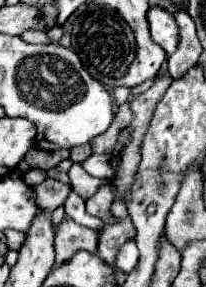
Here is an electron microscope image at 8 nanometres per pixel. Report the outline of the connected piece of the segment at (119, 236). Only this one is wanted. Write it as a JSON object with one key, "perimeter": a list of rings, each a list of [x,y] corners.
{"perimeter":[[[119,218],[115,224],[105,224],[103,234],[99,238],[99,248],[97,248],[97,256],[107,262],[109,266],[113,266],[115,254],[117,250],[129,242],[135,240],[135,226],[131,222],[131,218]]]}

